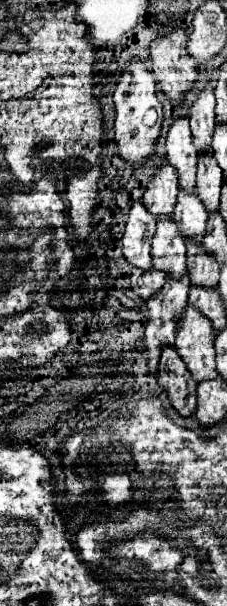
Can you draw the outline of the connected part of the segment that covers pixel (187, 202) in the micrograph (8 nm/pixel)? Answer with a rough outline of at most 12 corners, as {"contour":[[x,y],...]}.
{"contour":[[180,187],[174,219],[184,237],[198,243],[206,233],[208,213],[192,191]]}

